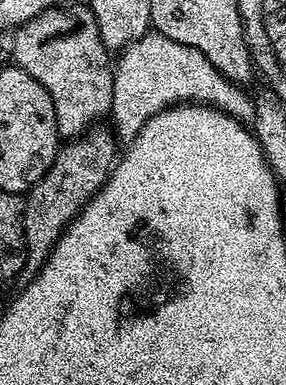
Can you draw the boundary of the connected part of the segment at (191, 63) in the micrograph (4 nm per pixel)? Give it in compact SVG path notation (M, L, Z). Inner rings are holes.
M150 31L142 39L126 46L119 57L112 75L114 91L110 114L117 138L136 137L151 117L158 115L163 109L169 109L171 105L181 103L214 105L232 117L239 117L245 123L251 122L256 116L253 98L247 97L241 86L227 81L218 71L218 67L214 67L214 63L210 63L210 59L206 59L206 55L202 55L202 51L194 47L174 43L174 39L166 35Z

